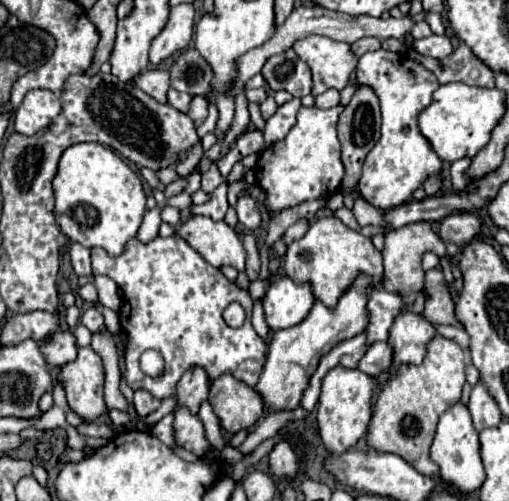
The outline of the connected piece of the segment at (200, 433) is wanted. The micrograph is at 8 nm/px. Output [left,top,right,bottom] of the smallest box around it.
[175,407,209,457]

